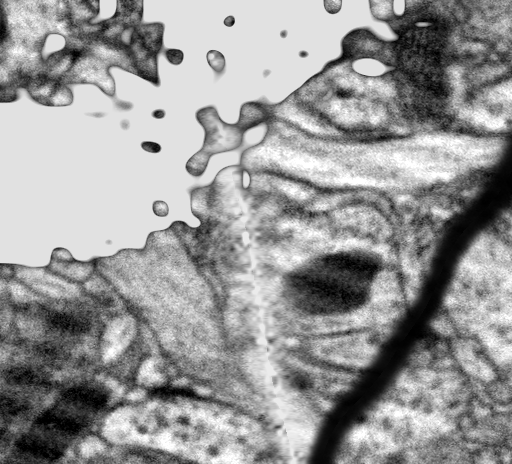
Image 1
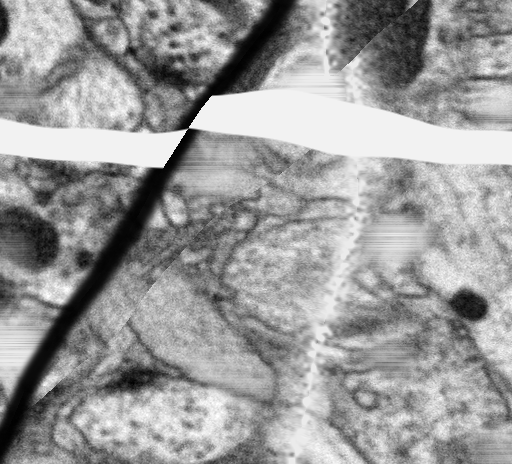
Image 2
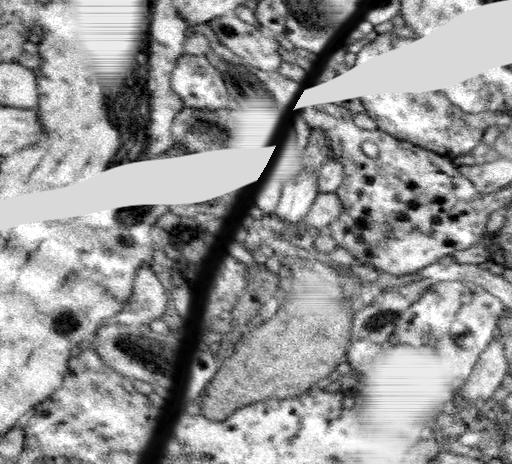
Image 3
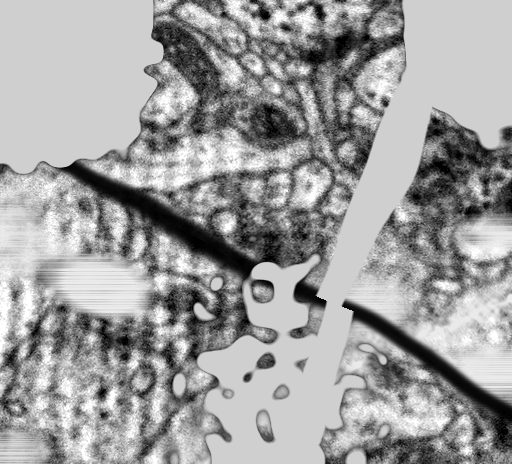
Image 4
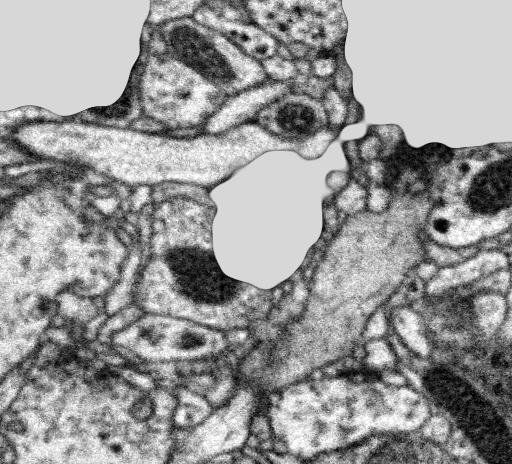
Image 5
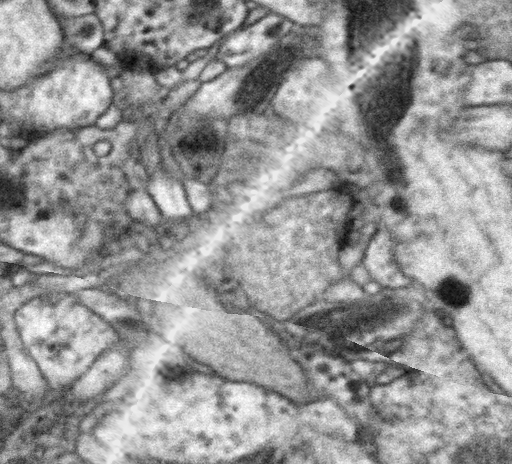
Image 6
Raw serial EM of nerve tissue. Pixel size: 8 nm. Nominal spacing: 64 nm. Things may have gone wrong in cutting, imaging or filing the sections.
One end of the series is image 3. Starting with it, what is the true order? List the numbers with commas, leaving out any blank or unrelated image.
3, 6, 2, 4, 5, 1

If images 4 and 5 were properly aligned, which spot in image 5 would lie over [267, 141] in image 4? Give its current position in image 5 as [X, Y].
[289, 141]

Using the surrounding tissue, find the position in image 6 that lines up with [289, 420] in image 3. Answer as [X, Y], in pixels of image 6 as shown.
[231, 402]

